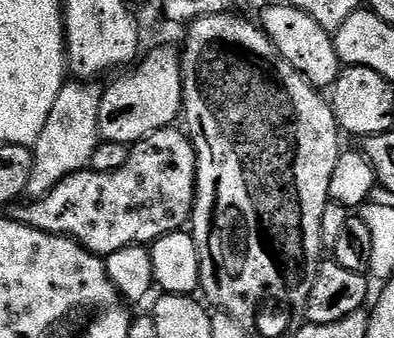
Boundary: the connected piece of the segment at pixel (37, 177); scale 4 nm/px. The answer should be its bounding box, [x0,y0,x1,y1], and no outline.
[27,81,101,201]

